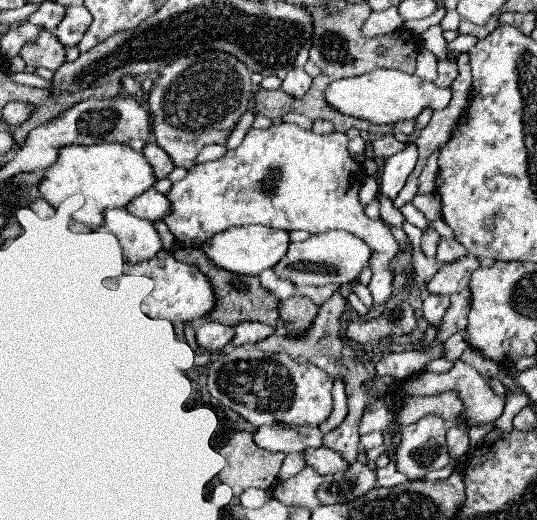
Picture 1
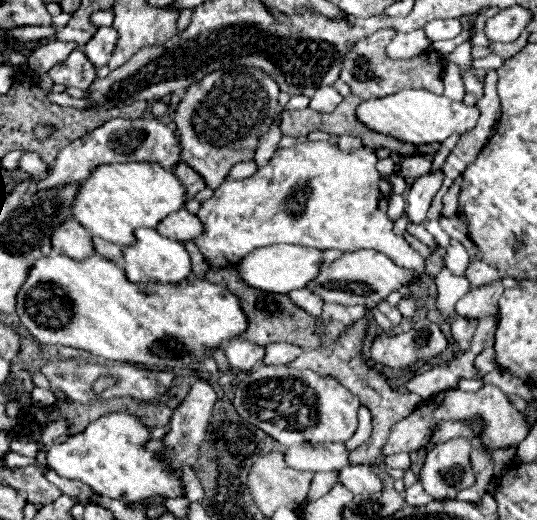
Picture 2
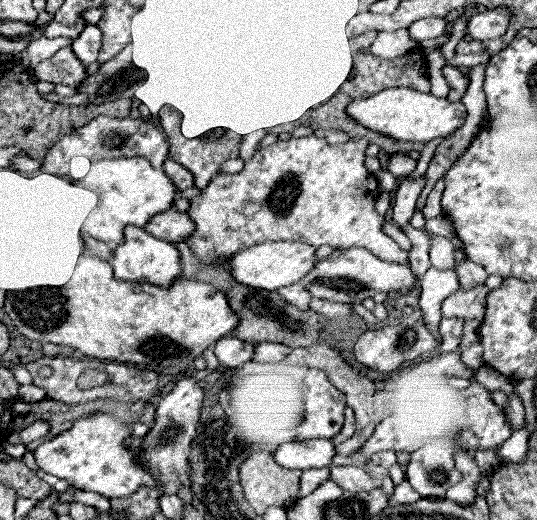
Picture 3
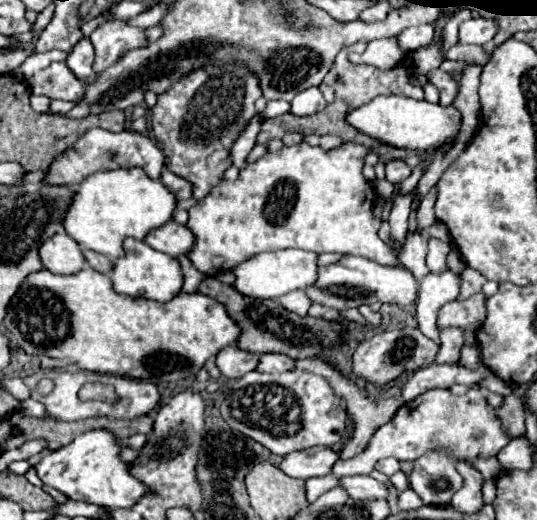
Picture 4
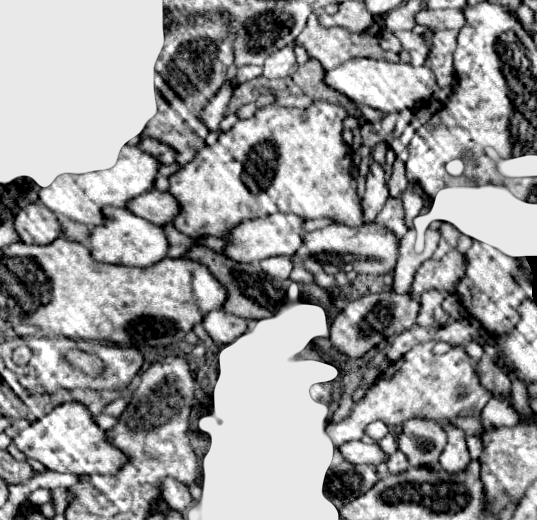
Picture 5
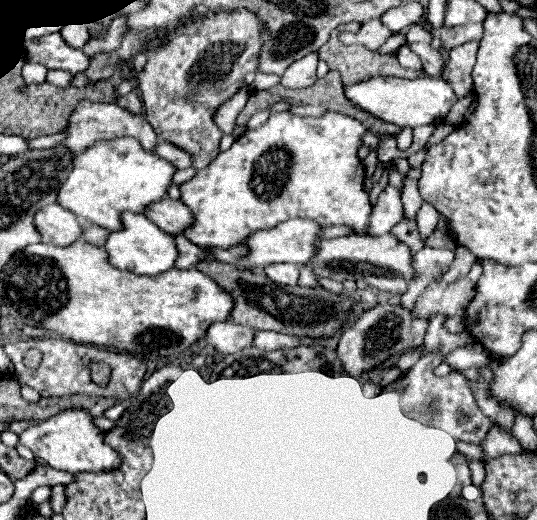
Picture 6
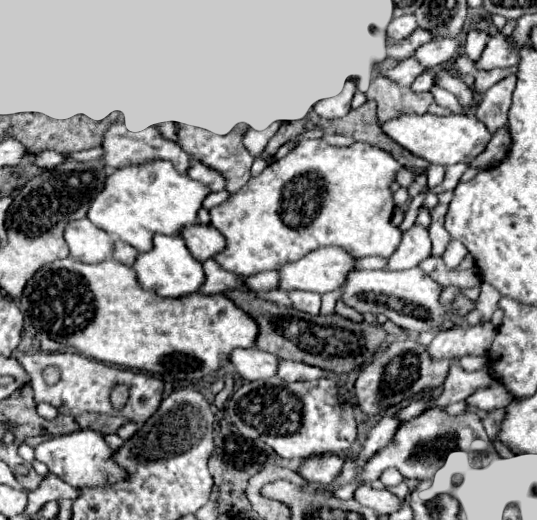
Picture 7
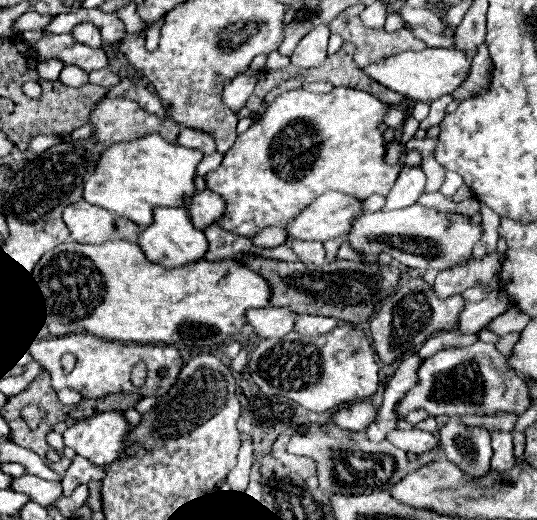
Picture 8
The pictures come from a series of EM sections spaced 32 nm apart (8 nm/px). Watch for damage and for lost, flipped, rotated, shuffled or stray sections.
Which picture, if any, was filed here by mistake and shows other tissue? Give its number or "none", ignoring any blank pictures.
none

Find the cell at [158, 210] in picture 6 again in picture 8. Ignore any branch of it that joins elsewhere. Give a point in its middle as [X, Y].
[207, 208]

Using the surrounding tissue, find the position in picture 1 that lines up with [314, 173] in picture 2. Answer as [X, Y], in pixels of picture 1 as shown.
[286, 154]

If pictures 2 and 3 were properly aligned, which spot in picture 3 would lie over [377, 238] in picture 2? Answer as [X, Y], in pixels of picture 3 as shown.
[363, 235]

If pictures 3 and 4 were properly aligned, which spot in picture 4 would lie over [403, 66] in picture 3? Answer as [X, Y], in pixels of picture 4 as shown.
[396, 73]

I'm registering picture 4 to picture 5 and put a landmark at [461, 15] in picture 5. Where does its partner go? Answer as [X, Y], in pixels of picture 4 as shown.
[488, 50]

